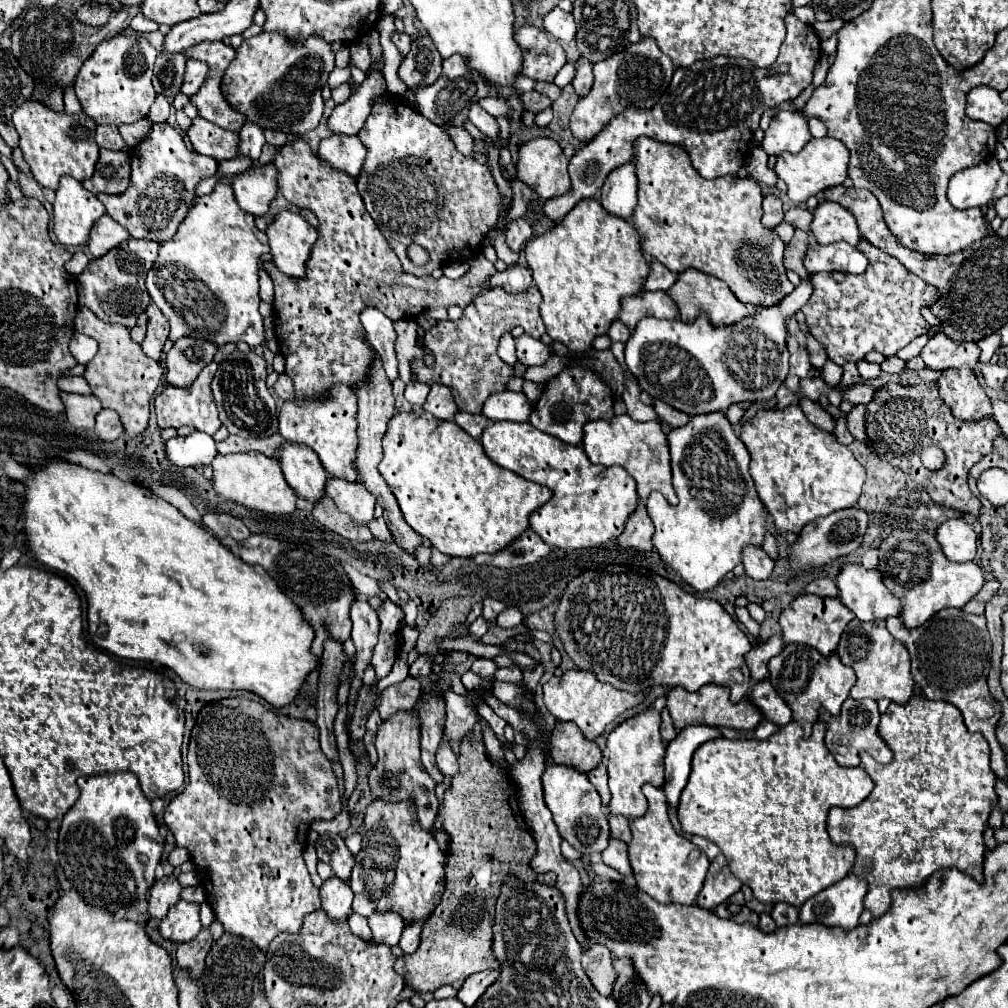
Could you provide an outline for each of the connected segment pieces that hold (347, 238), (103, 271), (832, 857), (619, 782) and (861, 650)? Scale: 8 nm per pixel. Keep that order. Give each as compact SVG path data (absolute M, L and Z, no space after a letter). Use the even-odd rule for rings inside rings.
M294 140L278 148L278 154L274 158L274 166L278 168L278 186L284 198L290 204L296 204L298 208L308 208L318 218L318 240L312 248L312 256L306 264L306 280L294 280L284 274L280 274L272 262L264 264L264 270L270 274L274 282L274 328L276 328L276 340L280 346L280 352L286 360L286 374L294 380L294 392L296 398L310 398L310 396L324 396L334 384L346 384L356 388L358 382L368 374L372 352L370 346L362 338L362 324L360 324L360 312L368 306L380 308L382 312L400 312L400 314L422 314L434 304L442 306L460 306L466 308L470 302L474 302L476 296L484 292L484 282L496 274L496 268L492 262L484 258L484 254L476 254L472 260L470 270L458 278L450 280L446 276L434 280L432 276L410 276L404 272L398 256L394 256L394 250L386 244L386 238L378 230L372 216L366 212L364 202L358 194L356 180L352 176L346 176L344 172L334 172L330 164L322 164L318 160L318 154L312 152L310 144L306 140Z
M126 240L106 252L102 258L92 260L78 280L78 302L80 306L96 312L100 320L118 322L126 328L136 326L138 314L142 314L150 302L146 290L146 272L152 268L158 256L158 242L154 240Z
M790 722L766 740L728 740L716 738L702 744L692 756L692 772L678 804L678 820L686 834L704 836L716 842L728 860L732 874L752 888L754 898L764 904L788 902L800 908L820 890L840 882L850 874L854 848L838 846L826 830L826 816L832 806L856 806L874 788L872 778L860 768L838 766L824 746L826 724L816 722L810 738L804 738L802 726Z
M650 708L646 712L640 712L628 720L624 720L620 726L616 726L606 740L606 746L610 750L608 756L608 774L610 774L610 812L626 816L630 820L644 816L648 802L642 794L642 784L654 784L662 786L664 778L664 752L666 744L660 736L660 714Z
M854 618L848 624L848 628L844 630L836 654L840 656L842 664L850 666L856 672L858 680L850 692L850 696L854 700L888 698L898 704L906 704L910 700L912 690L914 690L914 680L910 674L910 656L908 656L904 644L900 640L896 640L894 636L890 636L884 620L862 624L860 620Z

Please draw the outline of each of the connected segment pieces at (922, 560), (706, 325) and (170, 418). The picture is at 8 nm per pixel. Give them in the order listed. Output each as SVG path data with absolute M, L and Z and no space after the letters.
M896 530L880 544L880 572L884 584L900 598L900 618L908 628L922 626L930 616L944 608L962 608L982 588L984 574L974 562L952 562L946 560L940 544L932 530Z
M812 244L804 254L808 278L800 280L798 288L772 308L760 308L756 314L726 328L714 328L706 314L694 322L642 318L626 342L626 366L636 376L642 390L672 408L694 416L708 412L726 412L736 402L758 402L774 398L776 390L788 376L786 328L790 316L802 310L812 296L810 276L816 272L850 272L862 274L868 266L866 256L846 244Z
M210 362L200 376L194 380L192 386L188 388L178 388L178 386L166 386L154 400L154 408L156 408L156 418L158 418L158 428L180 428L180 426L194 426L200 432L206 434L214 434L222 422L218 418L218 410L212 398L212 390L210 390L210 382L214 378L216 372L216 362Z

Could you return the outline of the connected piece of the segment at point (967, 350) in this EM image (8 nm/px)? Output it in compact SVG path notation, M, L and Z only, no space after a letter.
M934 334L928 344L920 352L922 360L926 362L928 368L932 370L948 370L948 368L958 368L958 366L970 366L976 370L978 364L978 346L976 342L972 344L954 344L946 334Z

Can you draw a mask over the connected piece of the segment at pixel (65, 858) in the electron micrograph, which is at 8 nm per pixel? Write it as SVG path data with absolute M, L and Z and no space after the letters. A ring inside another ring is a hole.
M130 772L96 774L78 780L80 798L64 814L58 838L58 862L66 878L74 884L80 896L98 908L106 908L116 914L122 908L130 908L140 896L146 896L154 884L154 870L162 858L164 838L158 832L156 818L152 814L150 800L140 790L138 778Z

